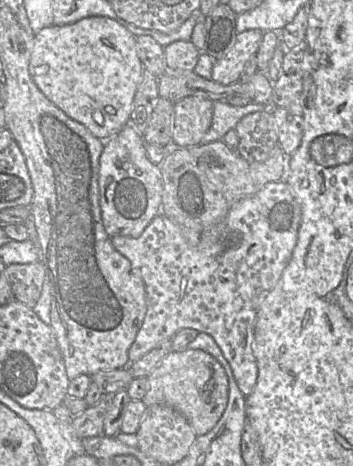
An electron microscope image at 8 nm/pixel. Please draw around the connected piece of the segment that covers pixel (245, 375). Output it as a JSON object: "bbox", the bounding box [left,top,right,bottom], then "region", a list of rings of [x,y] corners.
{"bbox":[111,181,301,395],"region":[[[286,181],[267,183],[257,193],[234,204],[227,215],[202,233],[180,228],[162,213],[155,216],[137,238],[111,237],[114,248],[126,257],[141,276],[147,301],[147,312],[141,328],[131,345],[130,363],[156,347],[161,341],[173,338],[184,328],[192,328],[213,337],[228,361],[242,394],[251,395],[258,379],[254,353],[255,326],[264,297],[275,287],[286,268],[301,224],[301,207]]]}

